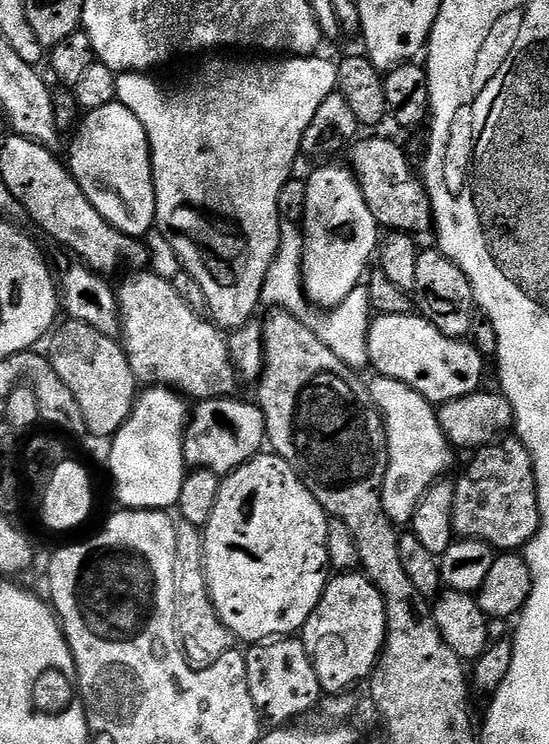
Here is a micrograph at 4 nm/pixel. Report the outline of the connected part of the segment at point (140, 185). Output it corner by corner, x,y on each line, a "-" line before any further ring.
118,102
89,111
84,117
75,129
72,149
66,155
72,177
78,182
86,198
90,198
94,210
98,210
98,214
102,214
108,224
128,236
147,237
156,223
156,187
152,177
152,151
142,122
138,122
130,109

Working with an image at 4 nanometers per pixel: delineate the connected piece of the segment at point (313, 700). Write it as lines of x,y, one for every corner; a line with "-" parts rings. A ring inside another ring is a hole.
277,638
267,642
256,642
247,649
246,682
250,686
250,698
258,710
261,721
272,726
288,726
299,716
304,716
322,700
318,674
306,654
306,646
300,638

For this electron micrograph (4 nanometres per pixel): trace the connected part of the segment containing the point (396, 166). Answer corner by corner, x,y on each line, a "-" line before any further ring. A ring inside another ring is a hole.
372,134
369,140
357,139
351,145
352,161
350,167
353,176
360,184
362,198
366,198
366,206
370,206
370,214
374,214
377,225
381,229
393,232
421,234
433,227
432,200
428,189
412,173
408,165
408,156
392,140
384,136

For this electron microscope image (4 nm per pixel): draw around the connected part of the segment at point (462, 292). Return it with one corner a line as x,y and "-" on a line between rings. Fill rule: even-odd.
439,247
424,248
418,258
418,274
414,277
414,308
419,315
455,340
467,337
472,331
472,317
477,315
476,299
466,274
453,260
446,258

